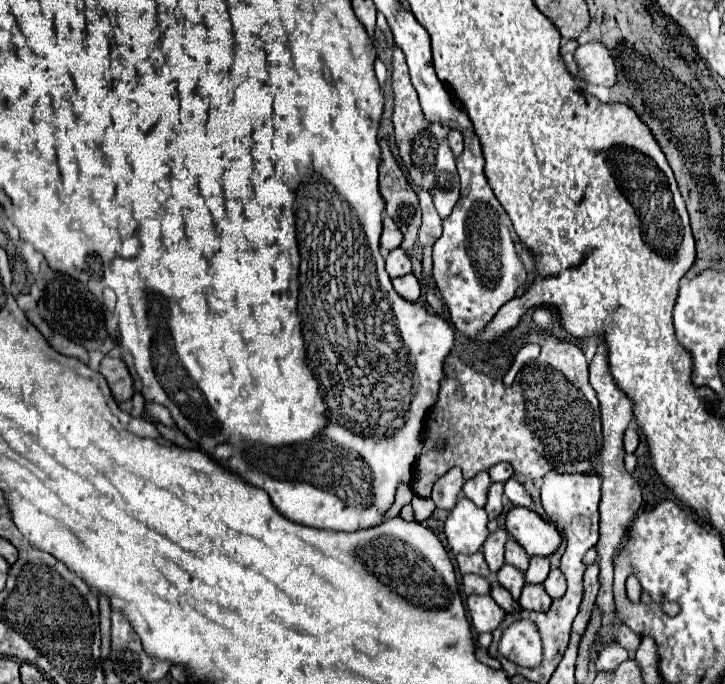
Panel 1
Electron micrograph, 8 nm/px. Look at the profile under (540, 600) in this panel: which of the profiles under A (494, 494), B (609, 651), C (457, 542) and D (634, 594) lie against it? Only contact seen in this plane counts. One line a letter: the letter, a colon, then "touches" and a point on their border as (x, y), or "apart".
A: apart
B: apart
C: apart
D: apart

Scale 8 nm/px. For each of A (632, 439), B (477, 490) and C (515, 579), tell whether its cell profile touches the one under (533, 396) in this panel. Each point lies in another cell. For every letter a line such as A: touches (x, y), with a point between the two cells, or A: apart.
A: apart
B: touches (476, 474)
C: apart

